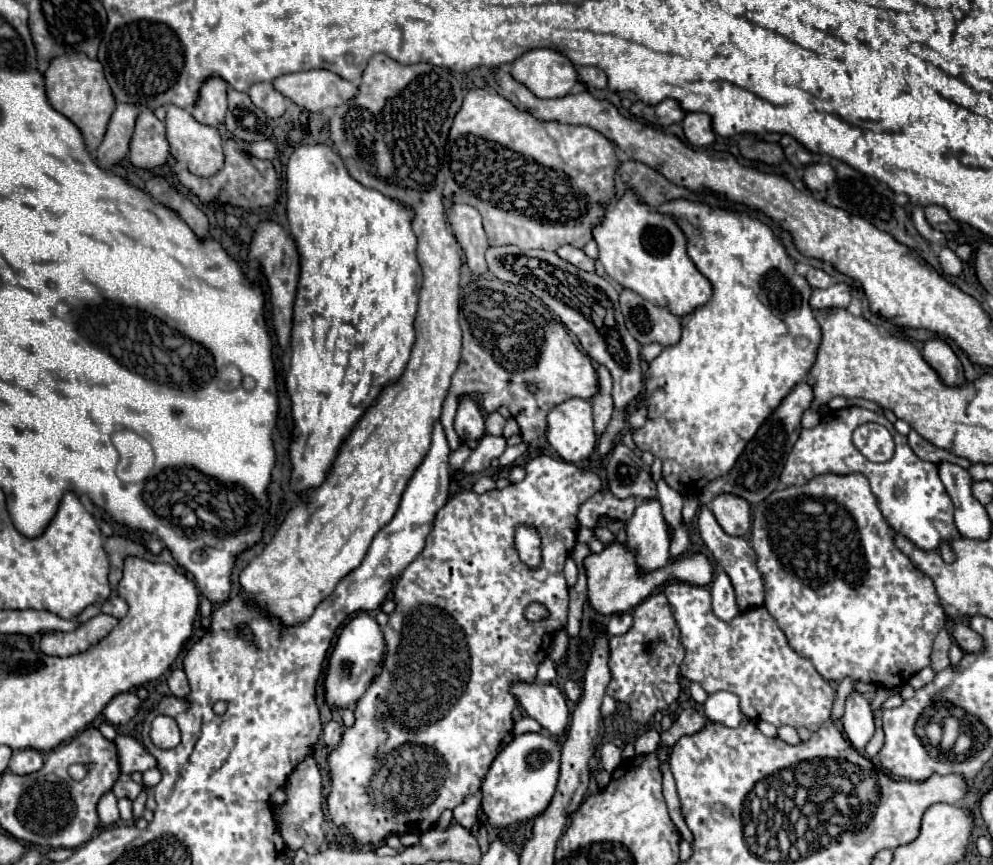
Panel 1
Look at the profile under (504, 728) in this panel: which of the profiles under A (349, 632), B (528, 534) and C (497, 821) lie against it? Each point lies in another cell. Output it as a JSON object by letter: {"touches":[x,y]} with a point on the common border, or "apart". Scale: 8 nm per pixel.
{"A":{"touches":[376,668]},"B":{"touches":[540,546]},"C":{"touches":[493,760]}}

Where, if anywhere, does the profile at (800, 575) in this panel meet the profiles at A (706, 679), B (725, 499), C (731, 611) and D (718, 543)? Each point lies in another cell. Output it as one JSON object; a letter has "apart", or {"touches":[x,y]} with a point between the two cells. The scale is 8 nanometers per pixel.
{"A":{"touches":[793,648]},"B":{"touches":[751,516]},"C":"apart","D":{"touches":[758,570]}}

